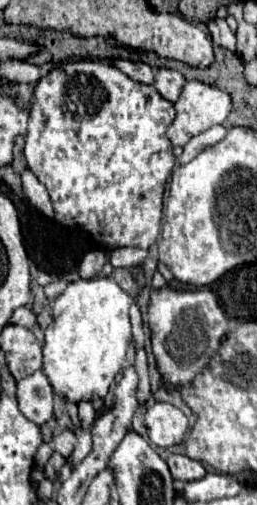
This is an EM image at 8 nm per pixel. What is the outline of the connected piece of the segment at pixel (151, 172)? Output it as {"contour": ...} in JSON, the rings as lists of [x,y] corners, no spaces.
{"contour":[[[83,59],[83,61],[73,61],[73,63],[65,63],[57,69],[53,69],[51,73],[47,73],[39,85],[35,87],[35,97],[33,97],[33,105],[31,105],[31,119],[29,119],[29,129],[25,135],[25,159],[29,169],[37,175],[37,179],[47,187],[49,195],[51,195],[51,203],[55,209],[55,219],[61,225],[67,227],[83,227],[87,233],[93,233],[93,237],[111,249],[119,249],[119,247],[139,247],[139,249],[149,249],[159,235],[161,229],[161,209],[163,209],[163,191],[165,191],[165,181],[175,165],[175,155],[173,155],[173,145],[171,141],[165,137],[167,127],[173,123],[175,119],[175,109],[173,103],[163,99],[157,89],[153,85],[145,85],[145,83],[137,83],[133,79],[129,79],[125,73],[121,73],[117,67],[101,63],[101,61],[91,61],[91,59]]]}

